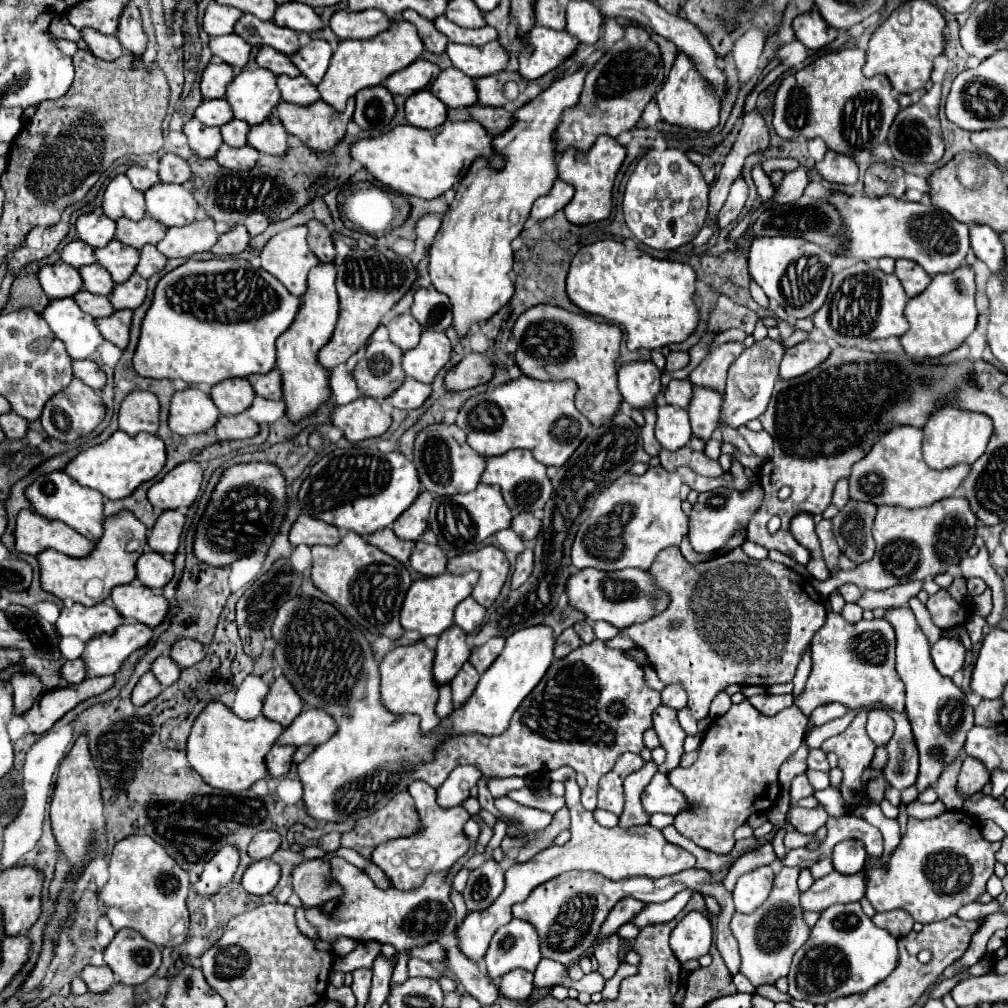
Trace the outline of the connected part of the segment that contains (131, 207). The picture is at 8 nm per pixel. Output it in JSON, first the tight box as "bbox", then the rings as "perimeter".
{"bbox":[102,174,146,220],"perimeter":[[[124,174],[116,176],[108,184],[104,192],[102,208],[104,208],[104,214],[112,220],[118,220],[122,216],[130,220],[142,220],[146,216],[144,194],[136,190]]]}

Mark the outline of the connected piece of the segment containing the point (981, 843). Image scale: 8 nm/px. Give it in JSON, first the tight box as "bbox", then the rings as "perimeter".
{"bbox":[866,810,1002,924],"perimeter":[[[946,810],[928,820],[910,818],[906,836],[892,854],[888,870],[880,868],[880,858],[872,858],[874,868],[866,870],[866,898],[876,912],[904,908],[920,924],[954,916],[960,906],[974,902],[986,892],[986,882],[994,874],[994,854],[1000,846],[1002,842],[984,840],[978,820],[964,812]]]}

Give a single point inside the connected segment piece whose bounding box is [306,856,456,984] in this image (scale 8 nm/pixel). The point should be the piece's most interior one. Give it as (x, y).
(415, 918)

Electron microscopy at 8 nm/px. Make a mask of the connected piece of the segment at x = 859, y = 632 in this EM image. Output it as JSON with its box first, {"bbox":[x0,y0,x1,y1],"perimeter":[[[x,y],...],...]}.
{"bbox":[794,612,904,718],"perimeter":[[[830,612],[826,624],[812,640],[812,672],[794,704],[806,718],[810,718],[814,708],[830,702],[840,702],[846,708],[882,702],[896,708],[896,712],[904,712],[904,682],[894,670],[894,646],[896,636],[888,620],[874,618],[850,624],[840,614]]]}

